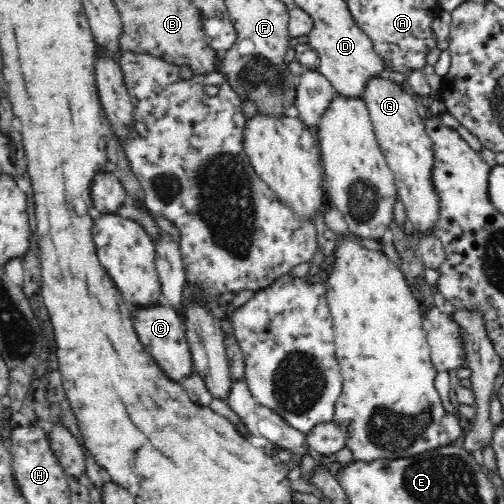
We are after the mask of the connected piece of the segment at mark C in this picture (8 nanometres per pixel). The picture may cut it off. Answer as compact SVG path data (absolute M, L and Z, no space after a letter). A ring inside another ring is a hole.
M160 304L152 306L131 307L132 323L140 342L160 365L166 376L176 382L181 382L192 374L193 362L190 356L190 347L187 341L187 328L183 324L183 318L174 308L164 307Z

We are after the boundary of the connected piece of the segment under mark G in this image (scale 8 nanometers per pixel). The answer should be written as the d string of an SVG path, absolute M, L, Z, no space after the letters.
M381 76L367 83L363 100L367 104L378 144L393 172L406 216L420 235L430 234L433 232L434 222L438 220L440 201L431 182L434 153L430 133L424 125L426 119L418 114L416 100L406 85L398 86Z

